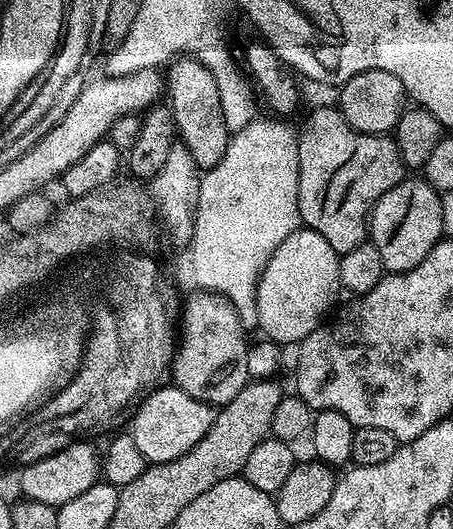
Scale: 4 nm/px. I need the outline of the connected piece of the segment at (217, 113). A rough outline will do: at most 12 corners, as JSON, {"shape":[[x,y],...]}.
{"shape":[[182,56],[167,104],[198,170],[223,159],[231,130],[211,71]]}

